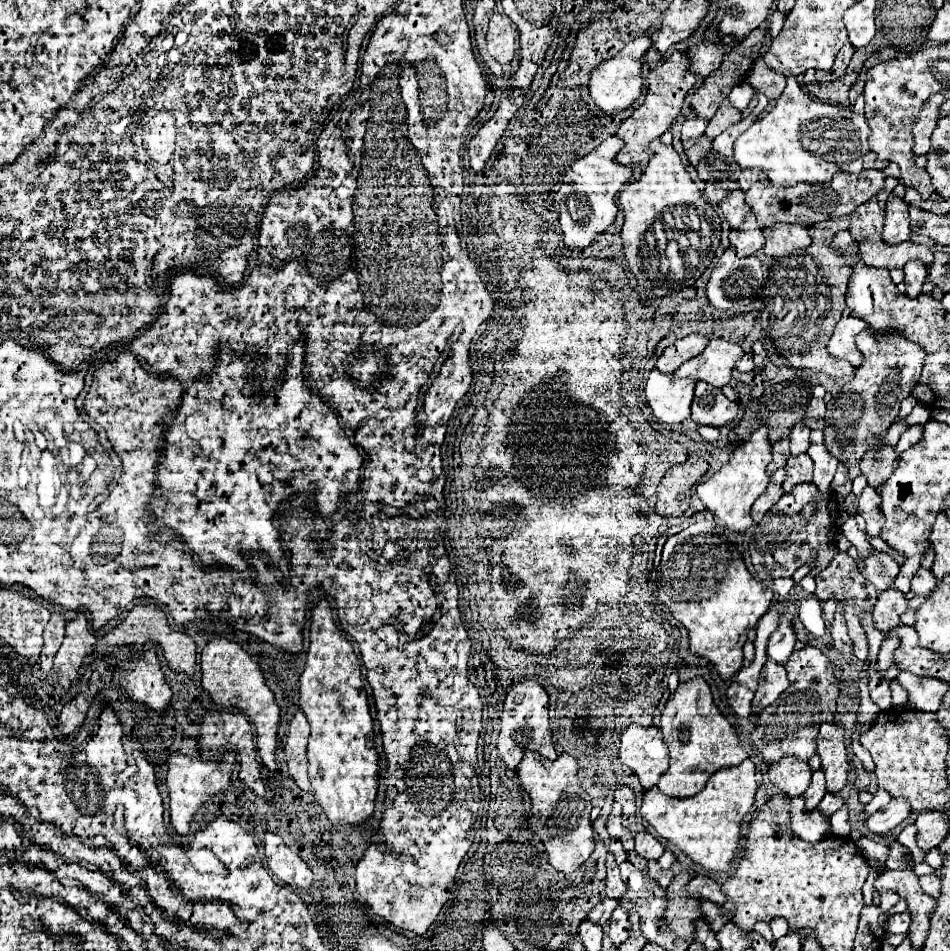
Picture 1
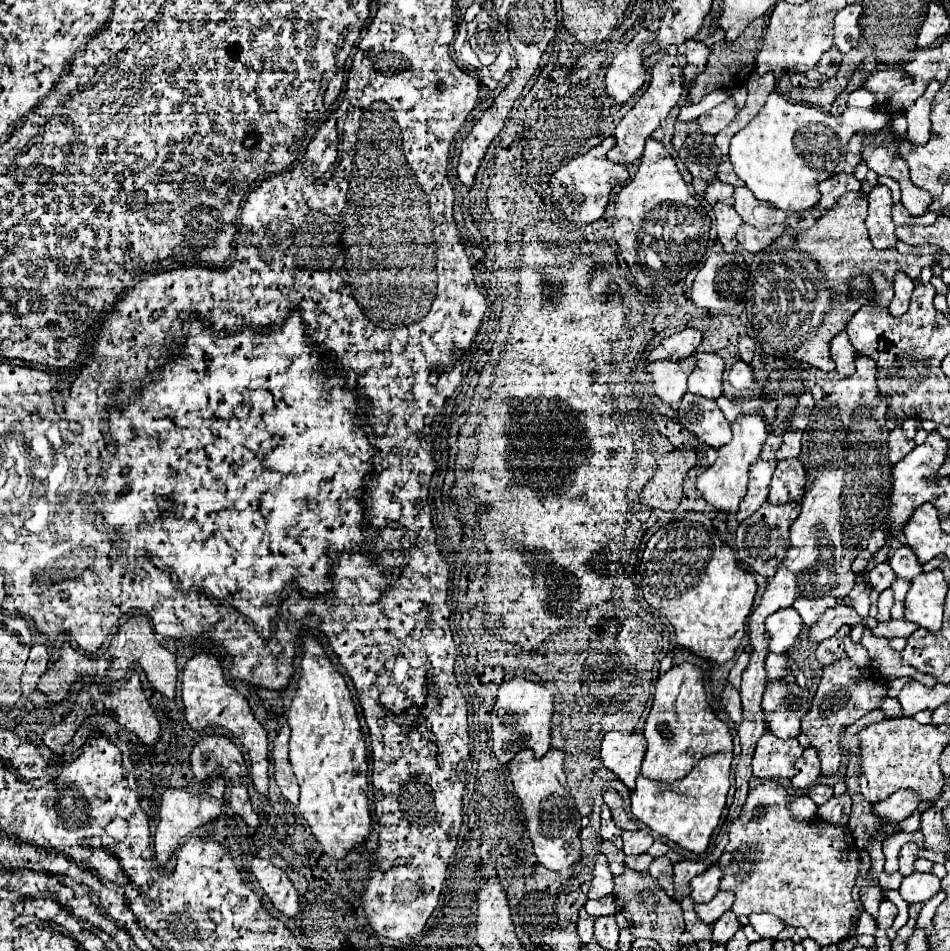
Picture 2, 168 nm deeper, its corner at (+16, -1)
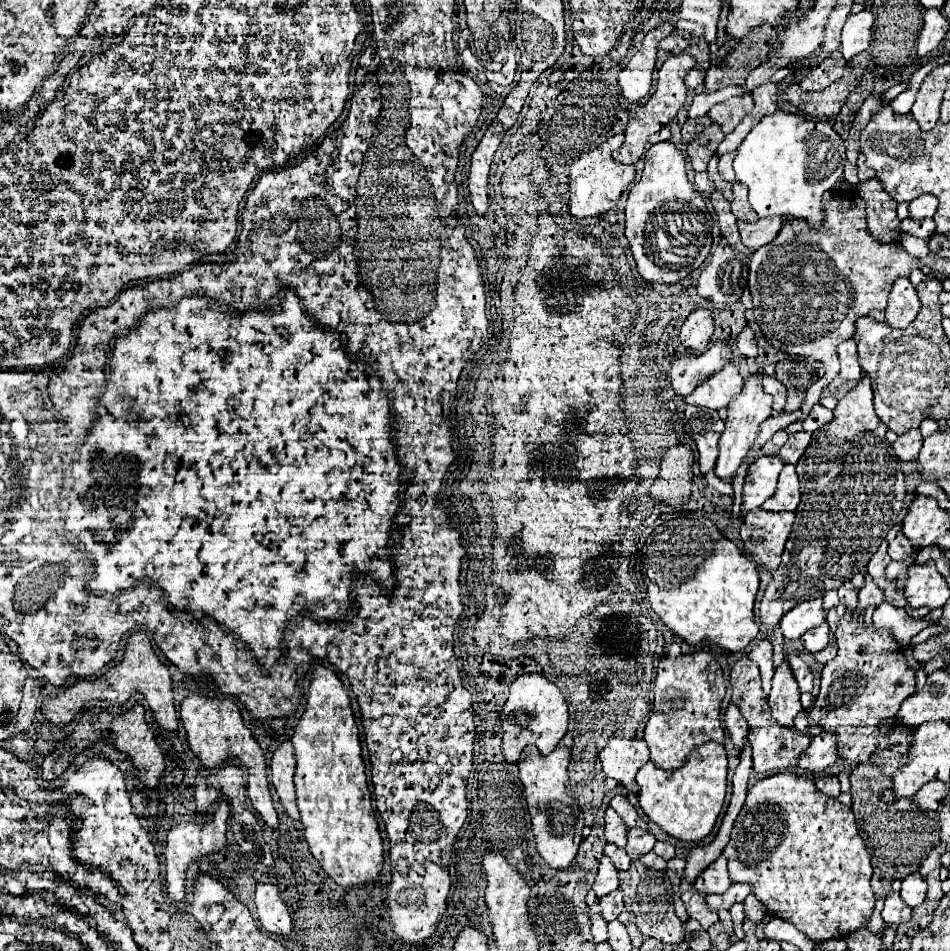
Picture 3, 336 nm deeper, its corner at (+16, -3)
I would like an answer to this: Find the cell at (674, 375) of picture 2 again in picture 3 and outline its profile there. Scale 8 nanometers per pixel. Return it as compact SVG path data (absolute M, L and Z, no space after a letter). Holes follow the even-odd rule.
M714 342L702 354L684 354L676 358L670 370L674 392L686 398L704 378L708 378L712 372L720 370L720 366L730 362L730 356L732 354L726 342Z

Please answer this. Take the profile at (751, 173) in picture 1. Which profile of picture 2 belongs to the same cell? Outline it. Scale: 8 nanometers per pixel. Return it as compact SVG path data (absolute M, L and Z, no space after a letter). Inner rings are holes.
M724 160L724 162L718 166L718 174L716 174L716 176L718 176L722 182L726 182L726 184L732 184L732 186L744 186L744 182L738 180L738 176L734 174L730 160Z

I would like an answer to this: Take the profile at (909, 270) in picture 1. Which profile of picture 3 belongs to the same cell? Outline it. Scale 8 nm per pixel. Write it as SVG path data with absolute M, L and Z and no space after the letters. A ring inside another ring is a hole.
M904 276L898 278L890 290L886 306L886 324L892 328L906 328L918 314L920 302L912 282Z

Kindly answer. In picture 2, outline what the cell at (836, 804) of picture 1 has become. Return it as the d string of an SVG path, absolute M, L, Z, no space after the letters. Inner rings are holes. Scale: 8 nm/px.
M824 784L812 786L812 788L808 790L808 796L812 796L812 800L820 806L820 804L824 804L824 802L832 796L832 786L824 786Z

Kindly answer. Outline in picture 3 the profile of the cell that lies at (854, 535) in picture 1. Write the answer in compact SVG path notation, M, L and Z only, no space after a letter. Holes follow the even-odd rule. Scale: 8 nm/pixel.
M864 574L864 586L858 594L858 606L854 618L844 614L838 630L836 644L838 654L822 670L820 694L814 706L808 710L808 722L820 726L822 732L836 734L838 758L860 764L866 762L878 746L878 726L886 718L894 718L900 704L914 692L914 670L906 664L902 646L898 646L888 630L876 630L874 626L858 626L858 612L882 602L882 590L872 582L870 574Z

